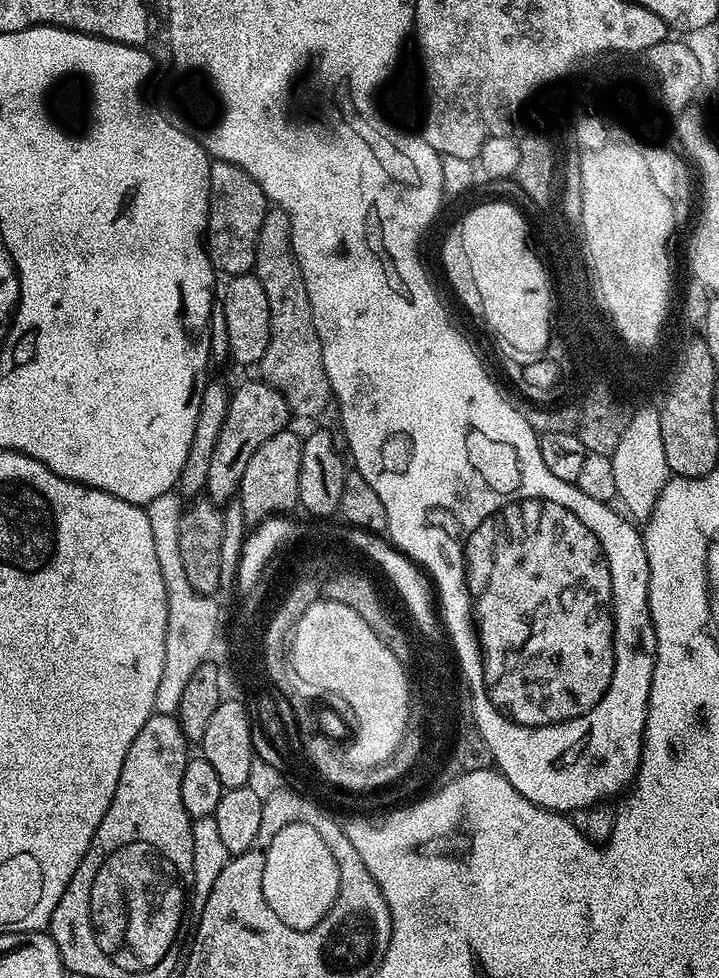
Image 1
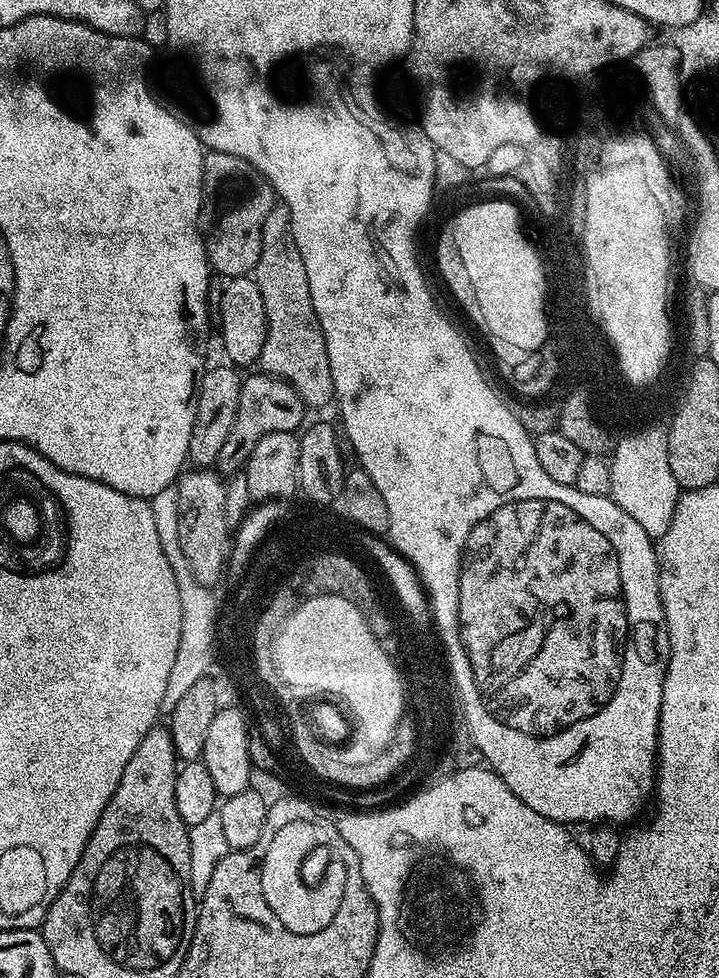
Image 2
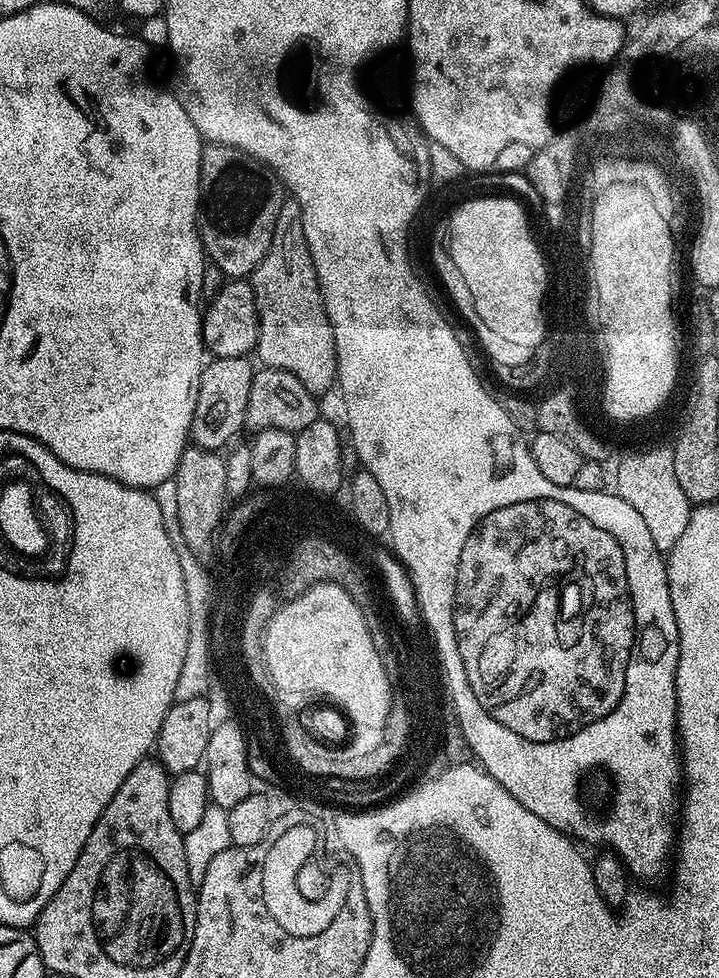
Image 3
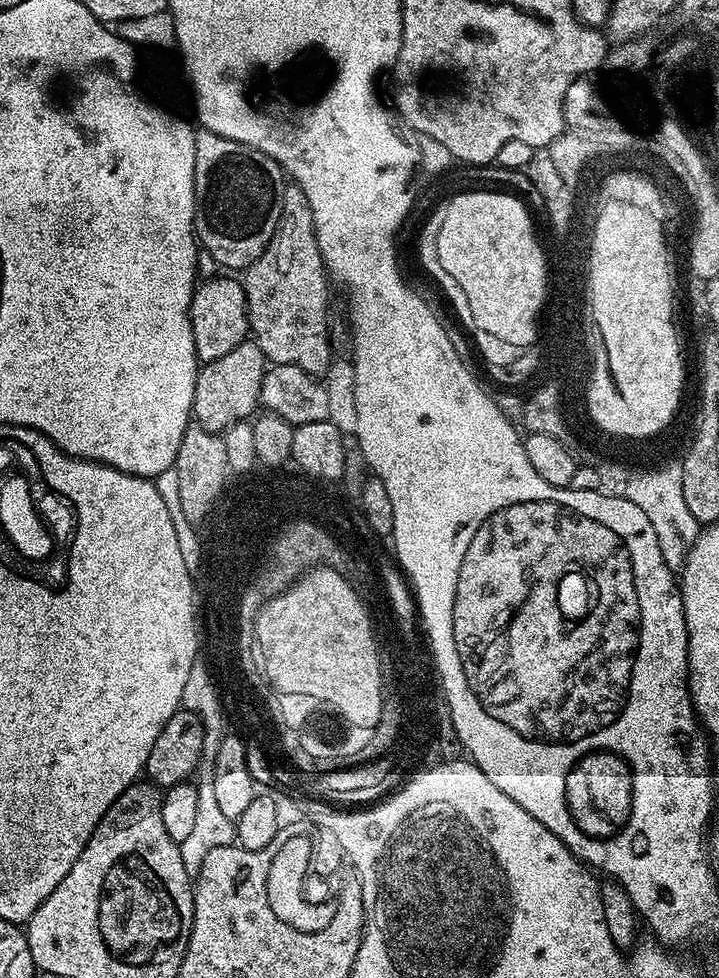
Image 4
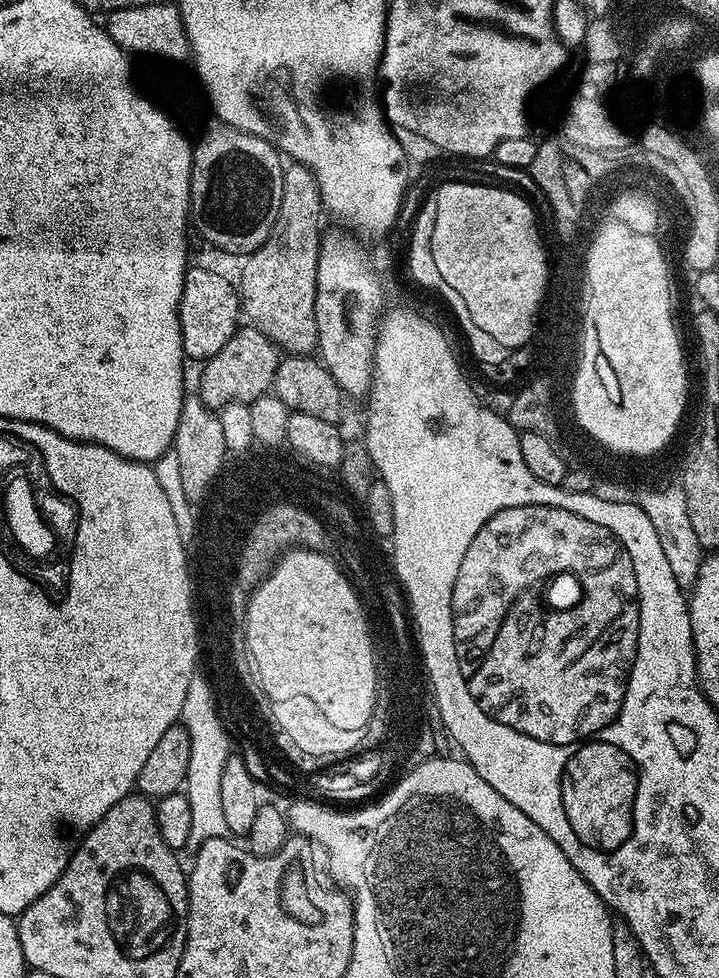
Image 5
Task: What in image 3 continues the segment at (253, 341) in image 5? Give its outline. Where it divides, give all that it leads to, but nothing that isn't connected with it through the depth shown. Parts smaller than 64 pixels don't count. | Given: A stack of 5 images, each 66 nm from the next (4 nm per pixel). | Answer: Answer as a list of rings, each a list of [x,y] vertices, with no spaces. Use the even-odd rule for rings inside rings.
[[[217,356],[205,363],[202,378],[198,382],[198,402],[194,402],[192,415],[190,440],[195,447],[219,453],[237,439],[235,436],[239,432],[245,431],[246,398],[250,398],[250,382],[254,371],[254,365],[250,361],[248,356],[238,358]]]

